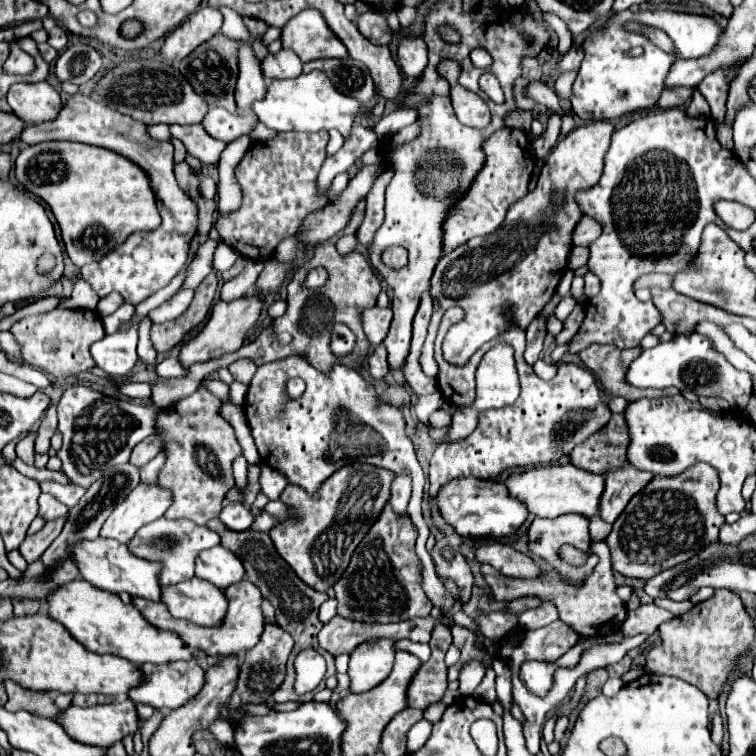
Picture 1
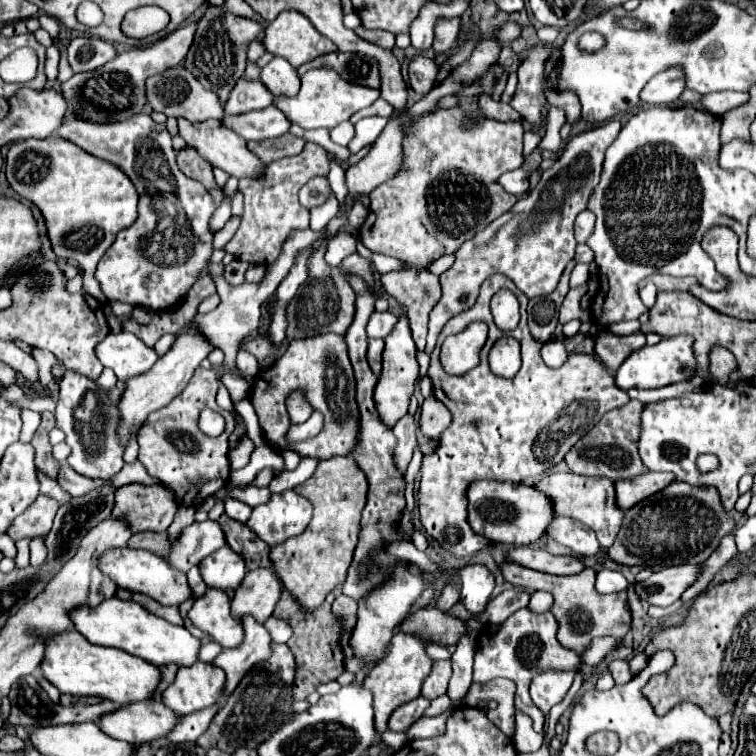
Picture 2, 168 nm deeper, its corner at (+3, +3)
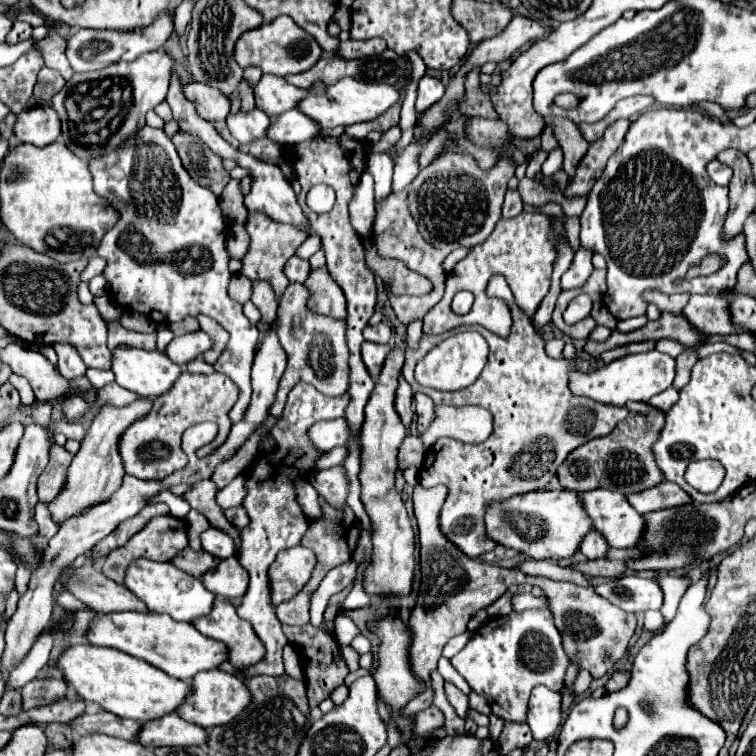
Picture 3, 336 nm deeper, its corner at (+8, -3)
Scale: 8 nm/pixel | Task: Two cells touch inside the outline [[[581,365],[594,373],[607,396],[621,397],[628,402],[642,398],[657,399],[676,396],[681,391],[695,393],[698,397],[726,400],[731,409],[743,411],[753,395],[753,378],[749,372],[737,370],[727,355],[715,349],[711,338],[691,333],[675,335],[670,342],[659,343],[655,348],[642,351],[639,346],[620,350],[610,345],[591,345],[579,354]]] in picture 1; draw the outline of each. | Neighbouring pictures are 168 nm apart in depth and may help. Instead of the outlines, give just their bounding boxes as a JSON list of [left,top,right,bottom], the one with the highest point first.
[[627,333,753,411],[579,345,681,402]]

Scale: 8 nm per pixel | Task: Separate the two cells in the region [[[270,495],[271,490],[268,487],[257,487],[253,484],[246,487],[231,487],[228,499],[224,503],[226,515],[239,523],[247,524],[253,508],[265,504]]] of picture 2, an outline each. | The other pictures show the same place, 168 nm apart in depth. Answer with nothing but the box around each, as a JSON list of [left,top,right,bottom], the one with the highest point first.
[[228,484,271,508],[224,497,253,524]]

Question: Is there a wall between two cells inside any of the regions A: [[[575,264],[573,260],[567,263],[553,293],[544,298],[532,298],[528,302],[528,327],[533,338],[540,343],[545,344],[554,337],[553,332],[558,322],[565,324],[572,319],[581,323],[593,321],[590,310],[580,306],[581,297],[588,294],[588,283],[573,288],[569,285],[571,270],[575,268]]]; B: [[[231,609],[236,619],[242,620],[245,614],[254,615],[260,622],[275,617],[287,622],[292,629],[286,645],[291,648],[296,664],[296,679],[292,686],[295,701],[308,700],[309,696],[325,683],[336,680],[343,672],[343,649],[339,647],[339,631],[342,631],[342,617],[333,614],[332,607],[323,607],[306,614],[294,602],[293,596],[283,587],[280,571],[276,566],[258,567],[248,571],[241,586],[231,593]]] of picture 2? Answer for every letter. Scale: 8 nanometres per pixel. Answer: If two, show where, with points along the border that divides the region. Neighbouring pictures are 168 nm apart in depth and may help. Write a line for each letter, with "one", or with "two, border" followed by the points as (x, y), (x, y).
A: two, border (570, 288), (559, 307), (558, 321)
B: two, border (283, 587), (279, 600), (272, 610), (272, 616)

